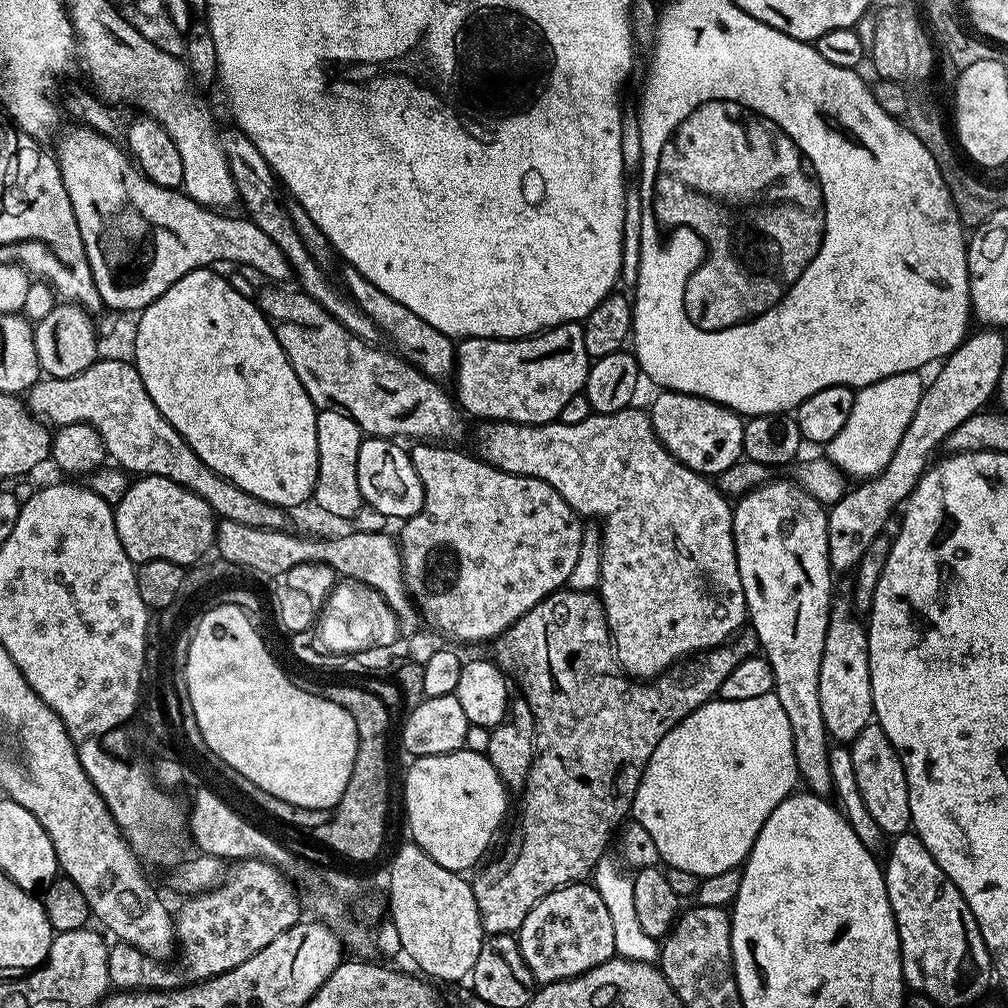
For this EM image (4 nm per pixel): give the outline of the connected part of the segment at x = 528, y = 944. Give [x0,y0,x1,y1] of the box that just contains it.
[518,882,617,986]

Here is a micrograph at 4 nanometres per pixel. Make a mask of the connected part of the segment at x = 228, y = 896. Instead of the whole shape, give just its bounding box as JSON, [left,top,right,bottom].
[174,860,301,982]

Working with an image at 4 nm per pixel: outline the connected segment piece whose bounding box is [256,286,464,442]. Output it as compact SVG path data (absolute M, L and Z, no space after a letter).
M274 286L268 288L270 289L264 291L259 298L256 298L256 305L271 322L272 328L275 330L275 337L278 338L283 353L286 354L287 360L290 362L291 366L293 366L295 374L298 375L299 382L301 382L303 388L307 392L307 396L319 411L335 410L340 414L346 414L358 424L361 433L364 433L369 437L401 438L400 436L406 436L410 438L409 440L419 440L422 442L427 440L432 442L456 442L456 439L461 436L464 428L462 426L461 418L458 417L458 414L460 415L459 409L457 408L453 397L449 393L447 395L442 391L441 388L443 387L437 381L429 379L428 376L424 376L415 367L405 363L405 361L396 355L396 353L387 349L385 349L385 351L380 350L377 345L365 342L360 339L360 337L355 336L352 332L348 331L343 324L336 321L324 307L320 307L314 299L309 297L309 295L298 290L294 291L295 293L285 293L282 290L274 289L277 288Z

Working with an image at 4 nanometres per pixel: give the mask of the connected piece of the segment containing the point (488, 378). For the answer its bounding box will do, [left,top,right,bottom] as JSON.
[454,323,590,424]

